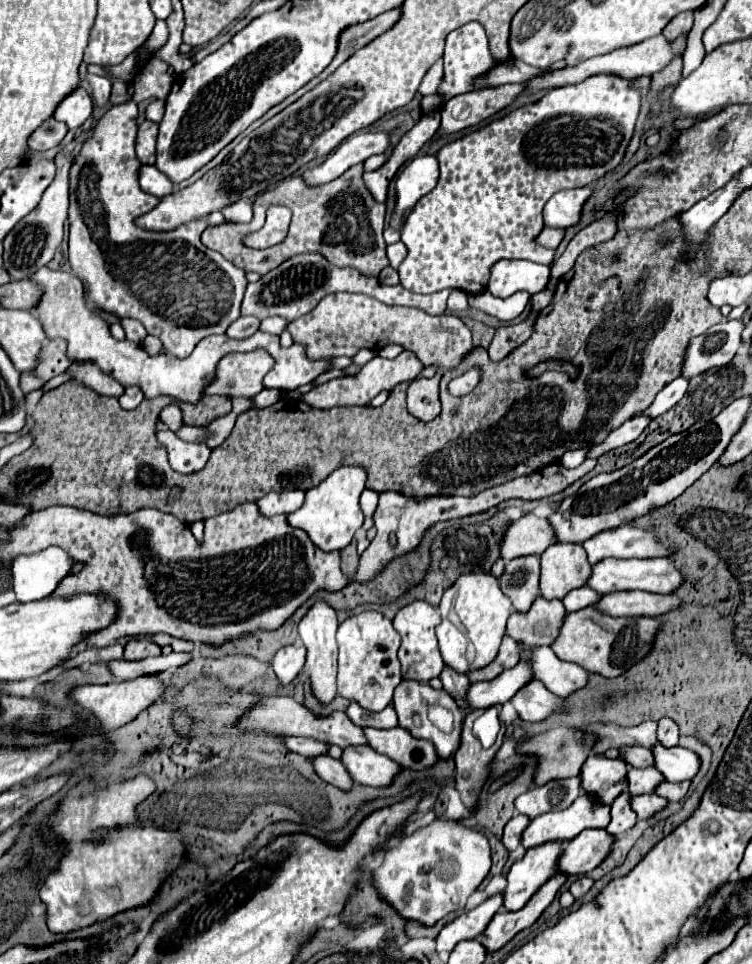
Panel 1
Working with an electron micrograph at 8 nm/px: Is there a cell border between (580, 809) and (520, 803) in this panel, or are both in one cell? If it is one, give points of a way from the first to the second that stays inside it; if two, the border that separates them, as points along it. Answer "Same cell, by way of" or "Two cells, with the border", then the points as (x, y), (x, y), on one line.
Two cells, with the border (531, 819), (549, 812), (565, 810), (584, 793)

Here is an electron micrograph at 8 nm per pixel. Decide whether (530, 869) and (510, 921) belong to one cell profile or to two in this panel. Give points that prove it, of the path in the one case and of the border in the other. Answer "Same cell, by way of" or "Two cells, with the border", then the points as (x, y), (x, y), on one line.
Two cells, with the border (503, 910), (509, 912), (520, 910), (549, 878), (557, 874)

